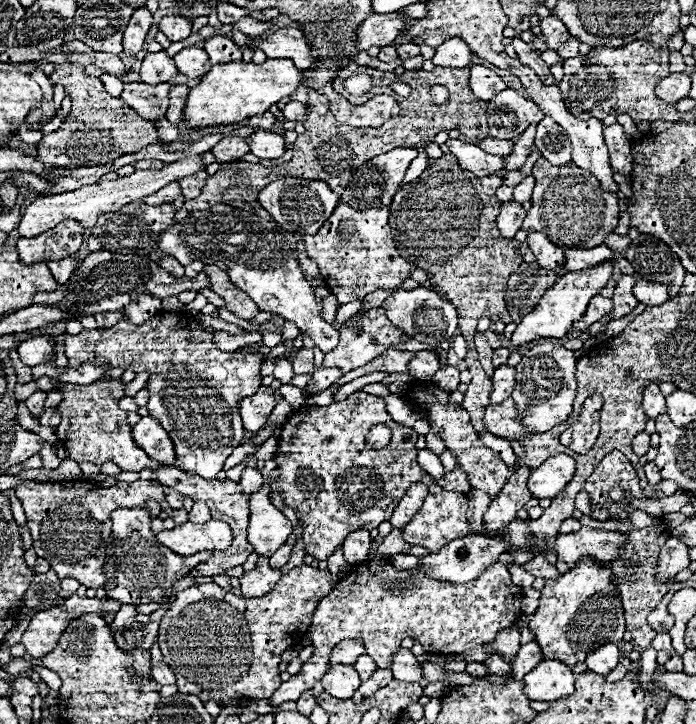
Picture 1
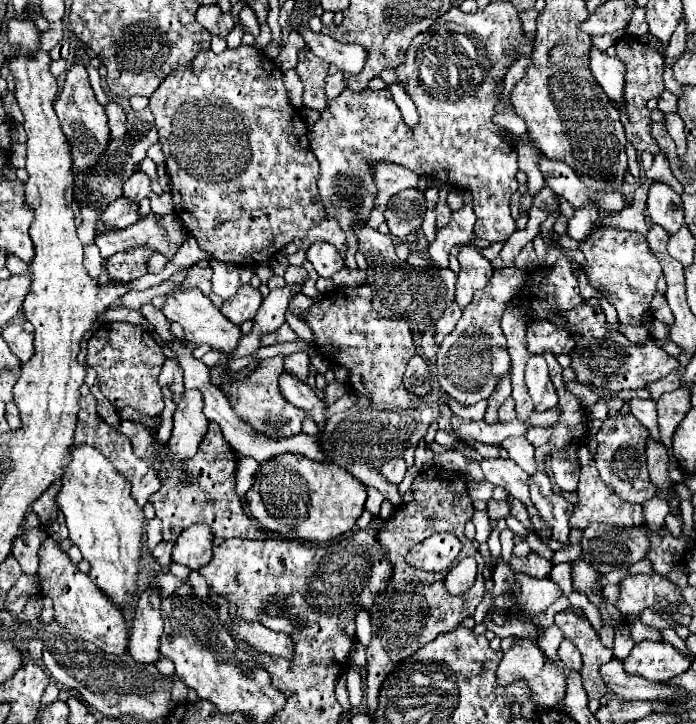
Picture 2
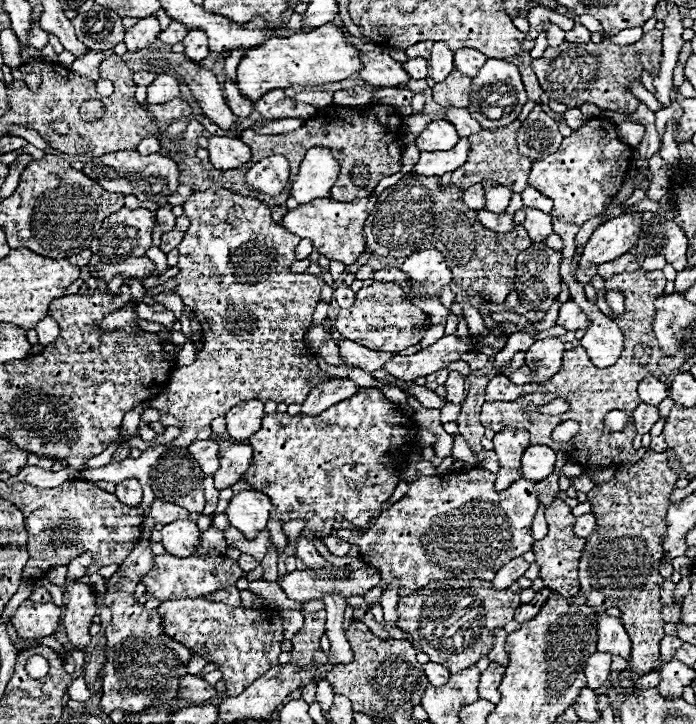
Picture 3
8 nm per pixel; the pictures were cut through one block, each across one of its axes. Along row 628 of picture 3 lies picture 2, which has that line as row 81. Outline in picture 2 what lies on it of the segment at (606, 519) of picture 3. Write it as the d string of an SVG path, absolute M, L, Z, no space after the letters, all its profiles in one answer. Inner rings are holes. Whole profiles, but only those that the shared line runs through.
M624 36L622 40L616 42L616 52L618 58L626 64L626 114L628 114L628 124L626 124L626 138L628 142L634 144L634 148L638 150L638 154L642 154L644 150L650 150L654 154L660 152L656 140L650 134L650 112L646 108L646 102L650 98L658 98L664 92L664 82L662 82L662 72L664 72L664 58L662 54L658 54L658 50L654 50L652 46L640 42L634 36Z

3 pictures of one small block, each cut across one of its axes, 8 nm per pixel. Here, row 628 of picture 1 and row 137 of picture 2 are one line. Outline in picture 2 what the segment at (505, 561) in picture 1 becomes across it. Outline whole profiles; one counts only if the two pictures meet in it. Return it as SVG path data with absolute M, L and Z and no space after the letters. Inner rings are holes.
M490 2L484 10L464 14L460 8L450 8L436 24L432 24L426 32L418 34L408 52L406 60L400 68L396 68L396 74L414 100L420 124L416 128L408 128L402 122L400 110L392 100L392 94L388 90L362 90L352 92L346 88L340 96L328 102L328 108L320 112L320 120L308 130L310 148L320 164L320 198L324 202L326 214L334 216L346 236L354 238L352 226L358 218L364 218L364 208L368 208L368 202L376 198L376 184L372 180L372 162L376 160L388 160L400 166L406 166L408 170L424 176L438 178L450 186L460 186L472 192L472 207L476 215L474 234L488 240L488 242L506 242L512 232L516 232L516 224L510 216L510 196L518 190L516 172L516 148L504 142L498 126L492 122L494 108L498 104L496 98L496 84L500 78L504 78L506 68L512 66L514 58L506 56L504 52L508 48L520 50L522 56L530 56L534 42L526 40L522 36L522 22L520 12L508 4L508 2Z

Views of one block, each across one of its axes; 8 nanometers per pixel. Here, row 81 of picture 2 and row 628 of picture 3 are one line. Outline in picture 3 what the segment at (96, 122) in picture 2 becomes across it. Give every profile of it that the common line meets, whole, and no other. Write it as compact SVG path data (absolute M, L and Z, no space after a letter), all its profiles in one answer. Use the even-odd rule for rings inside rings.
M66 580L64 588L68 594L68 602L64 608L62 624L70 642L76 648L84 650L90 640L88 628L92 624L92 618L96 616L96 596L92 594L88 584L82 584L78 580Z

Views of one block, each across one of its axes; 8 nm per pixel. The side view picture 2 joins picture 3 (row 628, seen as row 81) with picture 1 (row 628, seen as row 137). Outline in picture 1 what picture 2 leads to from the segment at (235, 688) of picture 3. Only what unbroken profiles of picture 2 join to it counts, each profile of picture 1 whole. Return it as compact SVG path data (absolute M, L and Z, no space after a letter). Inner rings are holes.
M302 564L292 568L280 578L280 582L262 598L244 598L232 592L226 592L222 586L198 584L176 594L170 610L160 620L158 644L164 654L164 662L174 670L178 680L178 690L182 694L196 694L202 702L216 700L218 704L228 704L234 698L270 698L280 686L280 654L292 644L300 642L306 636L308 626L312 624L314 610L322 598L332 592L336 578L328 570L312 568Z

